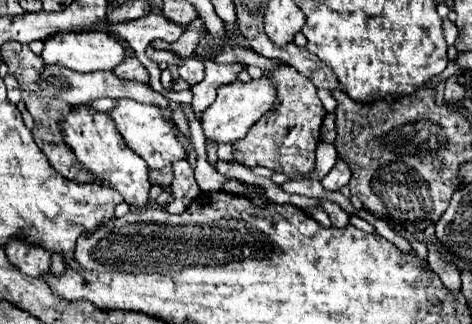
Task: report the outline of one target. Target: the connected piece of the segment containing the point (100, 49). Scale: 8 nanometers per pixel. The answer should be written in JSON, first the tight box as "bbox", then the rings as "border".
{"bbox":[43,32,127,72],"border":[[[69,32],[57,34],[45,40],[43,48],[43,62],[45,64],[59,64],[71,68],[75,72],[95,72],[95,70],[115,70],[119,62],[127,58],[125,46],[109,32]]]}

